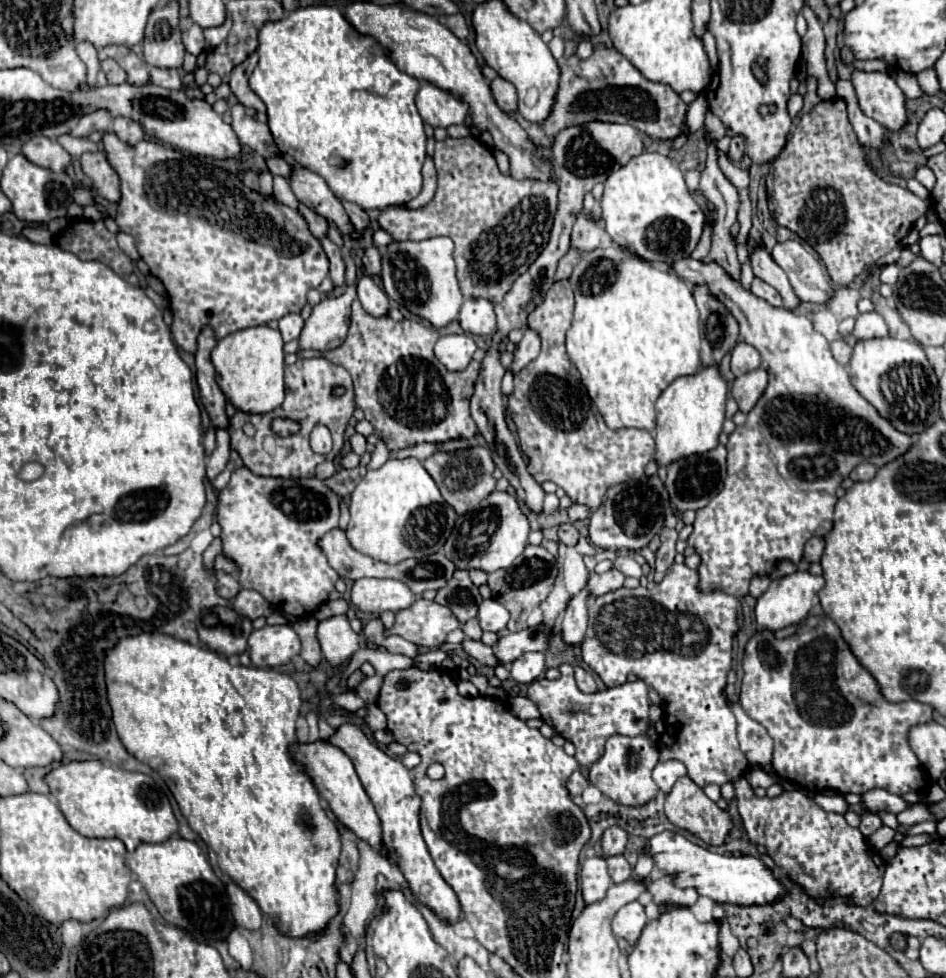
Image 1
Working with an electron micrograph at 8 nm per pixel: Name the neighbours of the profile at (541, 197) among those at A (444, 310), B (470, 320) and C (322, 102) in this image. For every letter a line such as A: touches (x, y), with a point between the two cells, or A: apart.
A: touches (452, 255)
B: touches (481, 298)
C: touches (389, 206)

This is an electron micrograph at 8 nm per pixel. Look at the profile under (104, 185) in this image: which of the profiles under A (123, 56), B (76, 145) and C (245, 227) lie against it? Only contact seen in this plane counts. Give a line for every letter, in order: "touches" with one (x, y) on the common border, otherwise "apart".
A: apart
B: touches (88, 151)
C: touches (115, 172)

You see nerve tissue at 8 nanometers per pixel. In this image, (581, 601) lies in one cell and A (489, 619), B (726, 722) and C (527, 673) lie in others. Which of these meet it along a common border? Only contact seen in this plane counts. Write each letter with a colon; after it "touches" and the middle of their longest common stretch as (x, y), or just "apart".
A: apart
B: touches (587, 622)
C: apart

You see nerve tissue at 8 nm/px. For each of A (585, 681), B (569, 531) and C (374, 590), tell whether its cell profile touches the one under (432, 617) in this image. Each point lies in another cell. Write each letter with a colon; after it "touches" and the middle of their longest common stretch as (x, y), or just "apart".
A: apart
B: apart
C: touches (408, 606)

